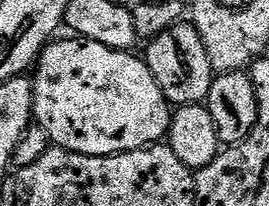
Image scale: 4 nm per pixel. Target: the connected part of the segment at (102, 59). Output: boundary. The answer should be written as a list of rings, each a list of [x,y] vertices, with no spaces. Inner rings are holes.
[[[61,39],[46,44],[31,76],[33,120],[47,130],[50,145],[66,148],[75,154],[114,156],[162,143],[168,137],[171,105],[140,55],[133,56],[132,51],[120,52],[90,40]]]

